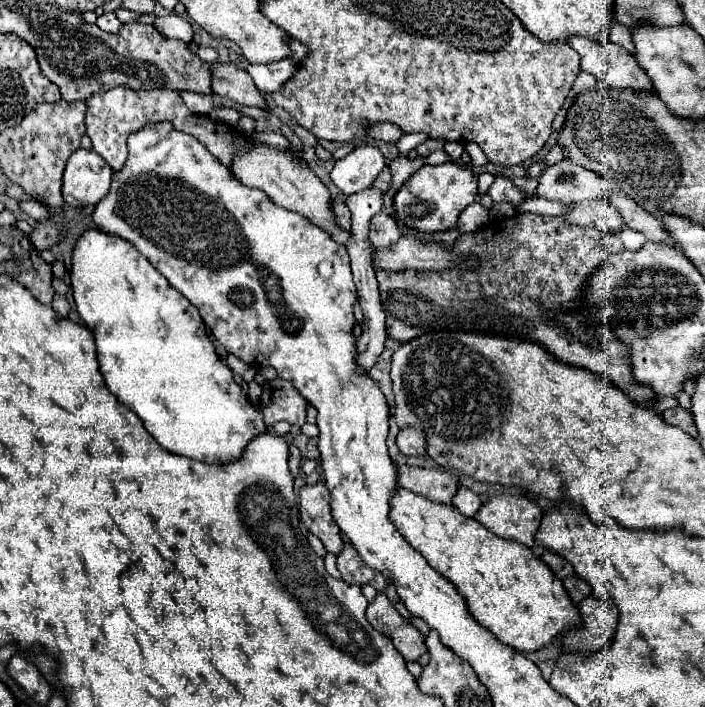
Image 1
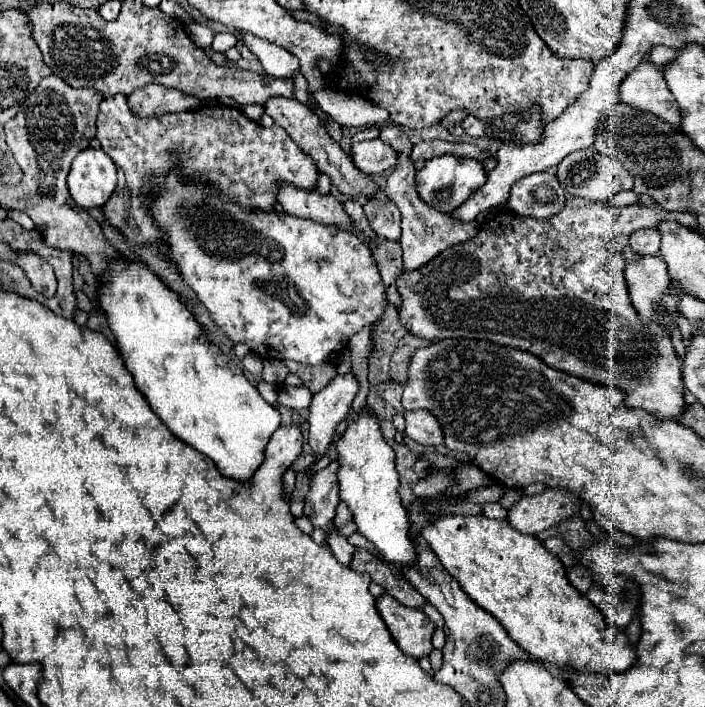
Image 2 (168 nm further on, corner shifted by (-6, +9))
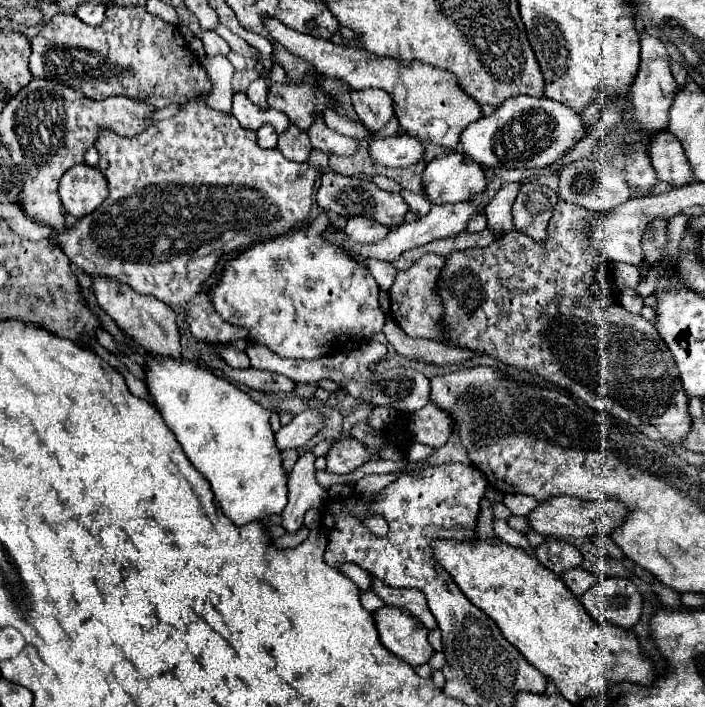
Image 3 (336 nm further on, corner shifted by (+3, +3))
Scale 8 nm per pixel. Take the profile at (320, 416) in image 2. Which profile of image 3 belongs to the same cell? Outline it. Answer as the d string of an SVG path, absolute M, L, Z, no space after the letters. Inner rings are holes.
M306 450L288 476L288 504L282 512L282 526L288 532L296 532L302 526L306 510L322 508L328 502L328 492L316 480L314 460L312 450Z

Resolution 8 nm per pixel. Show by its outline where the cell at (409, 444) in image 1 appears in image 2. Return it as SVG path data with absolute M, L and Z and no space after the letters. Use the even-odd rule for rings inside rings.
M427 410L405 412L407 422L407 436L413 438L417 444L423 446L441 446L443 444L443 430L437 418Z

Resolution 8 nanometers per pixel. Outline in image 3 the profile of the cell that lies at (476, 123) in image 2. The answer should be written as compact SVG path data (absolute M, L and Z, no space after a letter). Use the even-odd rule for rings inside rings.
M514 96L502 102L494 114L470 124L462 136L462 150L478 164L500 168L544 168L556 162L582 138L582 120L566 104L550 98ZM494 138L494 148L492 148Z

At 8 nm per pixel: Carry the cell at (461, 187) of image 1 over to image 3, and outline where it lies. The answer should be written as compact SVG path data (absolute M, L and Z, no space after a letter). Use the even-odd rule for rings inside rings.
M450 152L430 160L422 172L424 194L430 204L456 204L470 200L486 186L480 164L462 152Z

